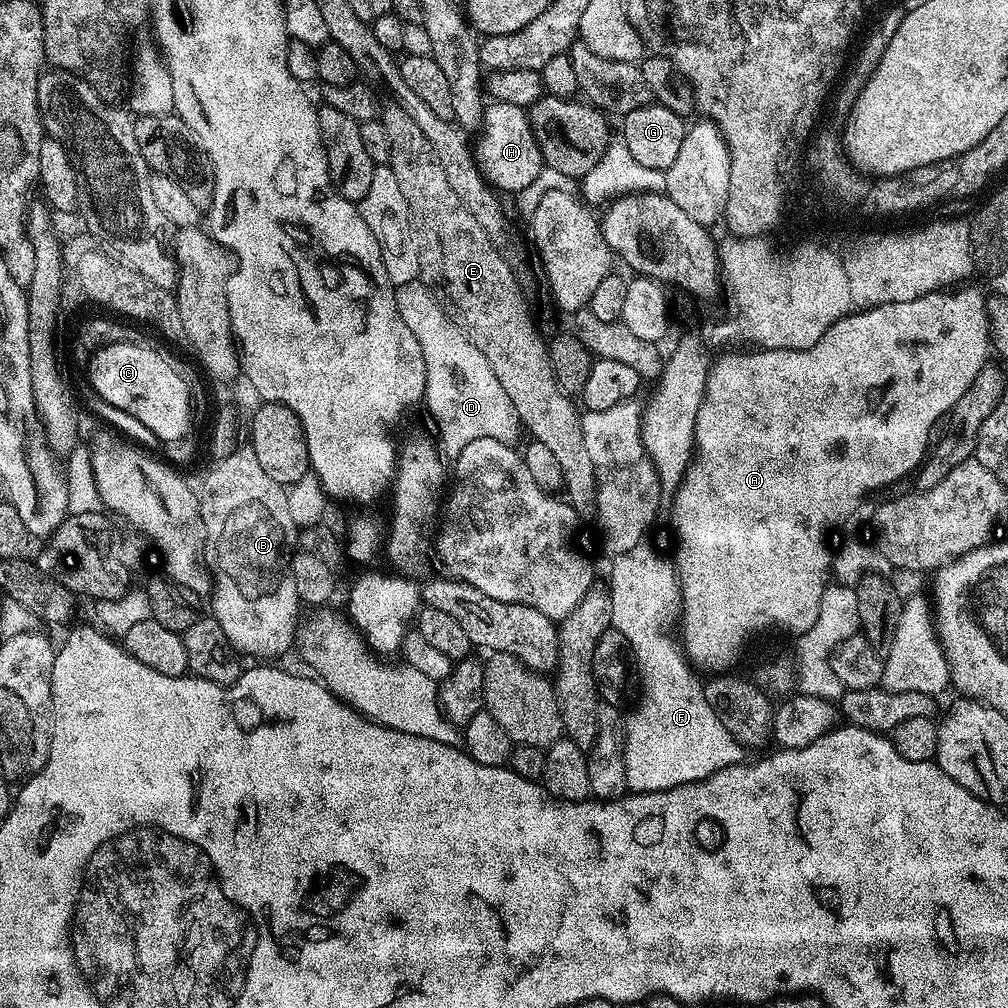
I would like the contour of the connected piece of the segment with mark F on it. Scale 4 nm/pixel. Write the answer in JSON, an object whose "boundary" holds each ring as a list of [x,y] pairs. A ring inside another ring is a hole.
{"boundary":[[[674,639],[671,644],[664,644],[664,648],[660,648],[660,656],[648,656],[648,660],[640,660],[636,663],[636,670],[638,673],[639,683],[644,684],[644,701],[640,704],[640,709],[633,714],[632,717],[627,717],[626,731],[624,733],[624,761],[626,762],[626,782],[629,789],[633,793],[637,792],[665,792],[671,788],[677,788],[683,784],[693,784],[699,780],[705,780],[710,774],[714,774],[723,768],[729,768],[732,765],[739,765],[745,759],[744,752],[746,752],[745,745],[741,744],[730,734],[730,730],[726,730],[726,726],[722,726],[722,722],[718,722],[718,714],[714,714],[714,710],[710,710],[710,702],[706,702],[704,697],[704,685],[701,677],[696,677],[693,665],[680,664],[680,657],[685,653],[676,656],[676,651],[681,649],[681,645]]]}

